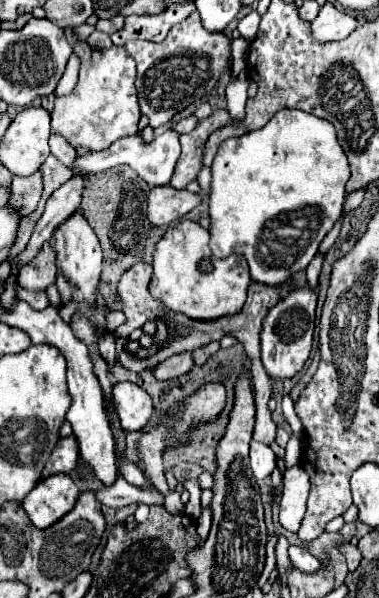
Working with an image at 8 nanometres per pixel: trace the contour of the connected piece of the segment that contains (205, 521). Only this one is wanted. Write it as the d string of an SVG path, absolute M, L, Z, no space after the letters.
M203 508L201 516L199 516L199 520L197 520L197 534L201 536L201 540L207 538L209 528L211 528L211 510L209 510L209 508Z

